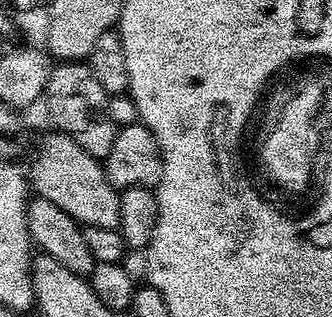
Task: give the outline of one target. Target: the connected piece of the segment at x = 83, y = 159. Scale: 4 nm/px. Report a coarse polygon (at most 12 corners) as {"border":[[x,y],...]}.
{"border":[[60,131],[38,143],[32,192],[82,227],[117,229],[104,164]]}

